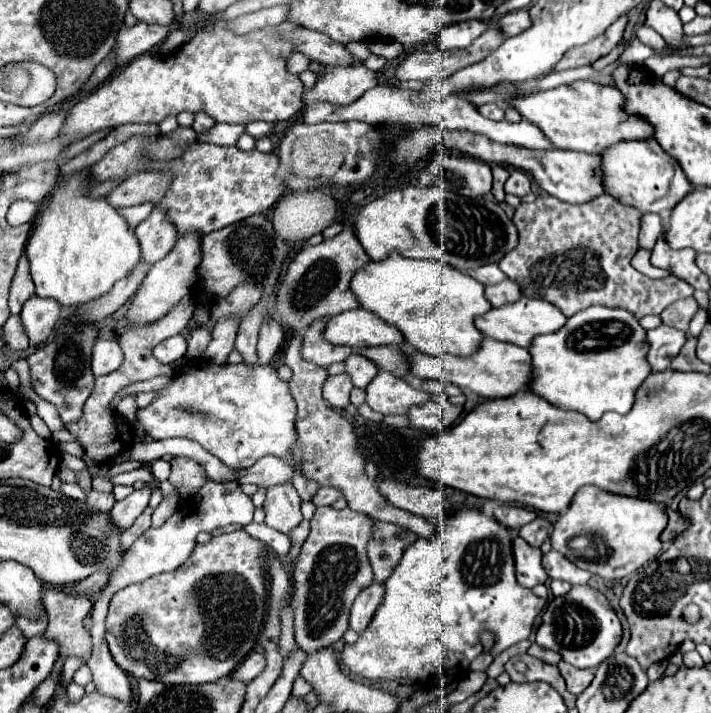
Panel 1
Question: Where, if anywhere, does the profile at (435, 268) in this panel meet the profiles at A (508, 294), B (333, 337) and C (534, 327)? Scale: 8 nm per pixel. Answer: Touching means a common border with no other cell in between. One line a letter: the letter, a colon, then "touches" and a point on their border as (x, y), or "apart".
A: touches (485, 297)
B: touches (383, 321)
C: touches (474, 324)

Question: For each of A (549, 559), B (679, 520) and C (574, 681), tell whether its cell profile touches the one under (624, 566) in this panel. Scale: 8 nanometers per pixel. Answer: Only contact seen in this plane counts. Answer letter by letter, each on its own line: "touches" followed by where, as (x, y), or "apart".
A: touches (572, 561)
B: touches (665, 527)
C: apart

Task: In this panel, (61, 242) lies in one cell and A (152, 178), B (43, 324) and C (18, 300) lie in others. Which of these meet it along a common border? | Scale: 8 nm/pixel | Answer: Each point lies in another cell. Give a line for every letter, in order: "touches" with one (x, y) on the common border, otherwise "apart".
A: touches (110, 203)
B: touches (51, 298)
C: touches (30, 272)

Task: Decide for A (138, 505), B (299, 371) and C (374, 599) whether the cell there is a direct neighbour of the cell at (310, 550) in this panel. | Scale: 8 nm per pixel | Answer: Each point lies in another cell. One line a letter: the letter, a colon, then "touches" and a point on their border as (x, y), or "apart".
A: apart
B: touches (361, 513)
C: touches (354, 601)

